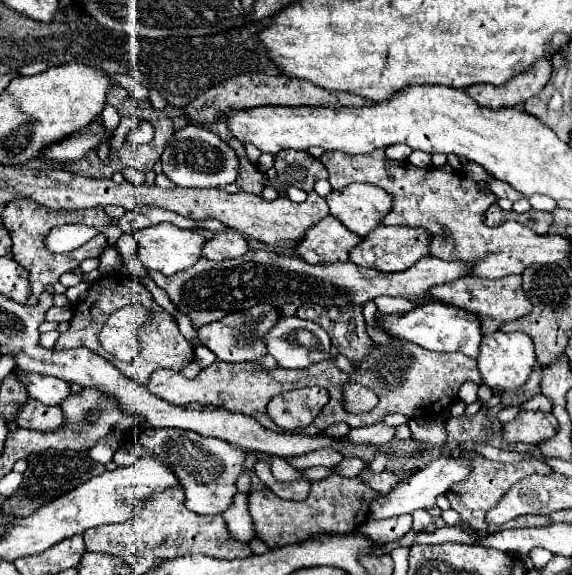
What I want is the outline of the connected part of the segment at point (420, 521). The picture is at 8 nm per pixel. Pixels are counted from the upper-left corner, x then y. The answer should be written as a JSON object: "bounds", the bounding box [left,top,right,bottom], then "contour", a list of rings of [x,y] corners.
{"bounds":[412,509,444,531],"contour":[[[418,509],[418,511],[414,511],[412,513],[412,527],[416,529],[416,531],[420,531],[420,529],[426,529],[430,523],[436,523],[436,527],[442,527],[444,525],[444,521],[442,521],[442,517],[432,517],[432,515],[428,515],[424,509]]]}

